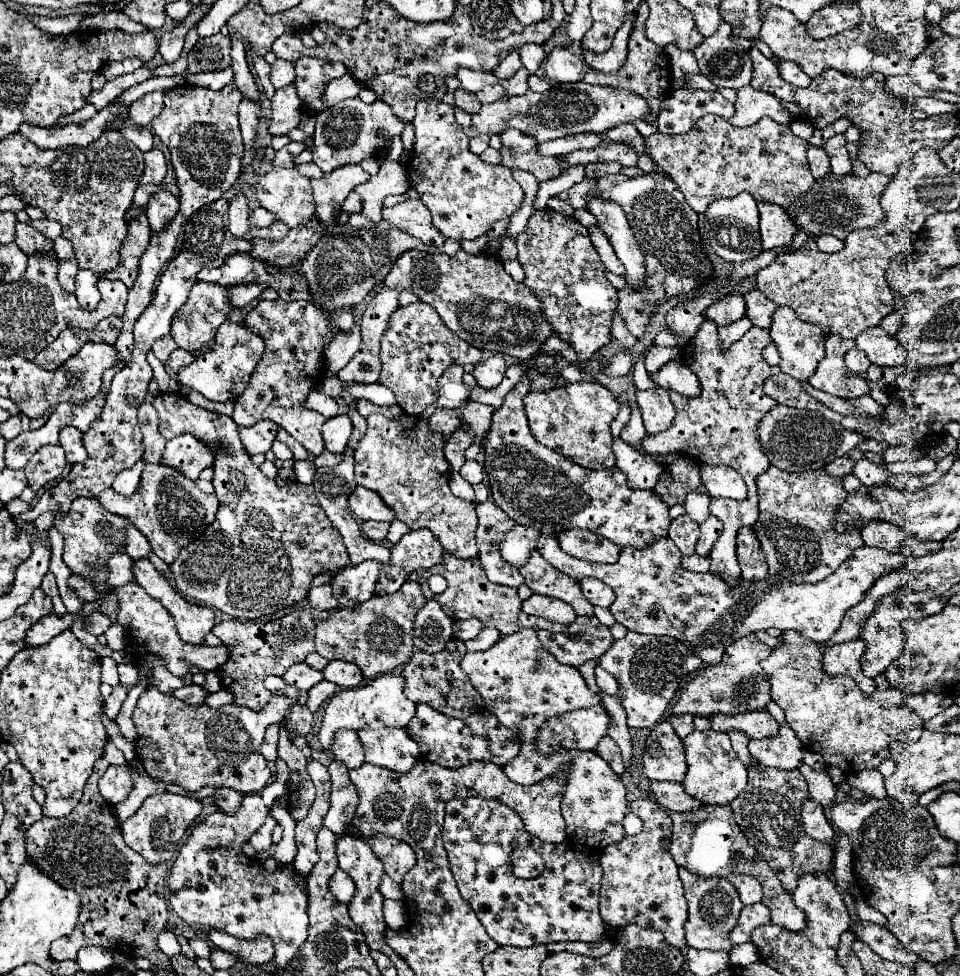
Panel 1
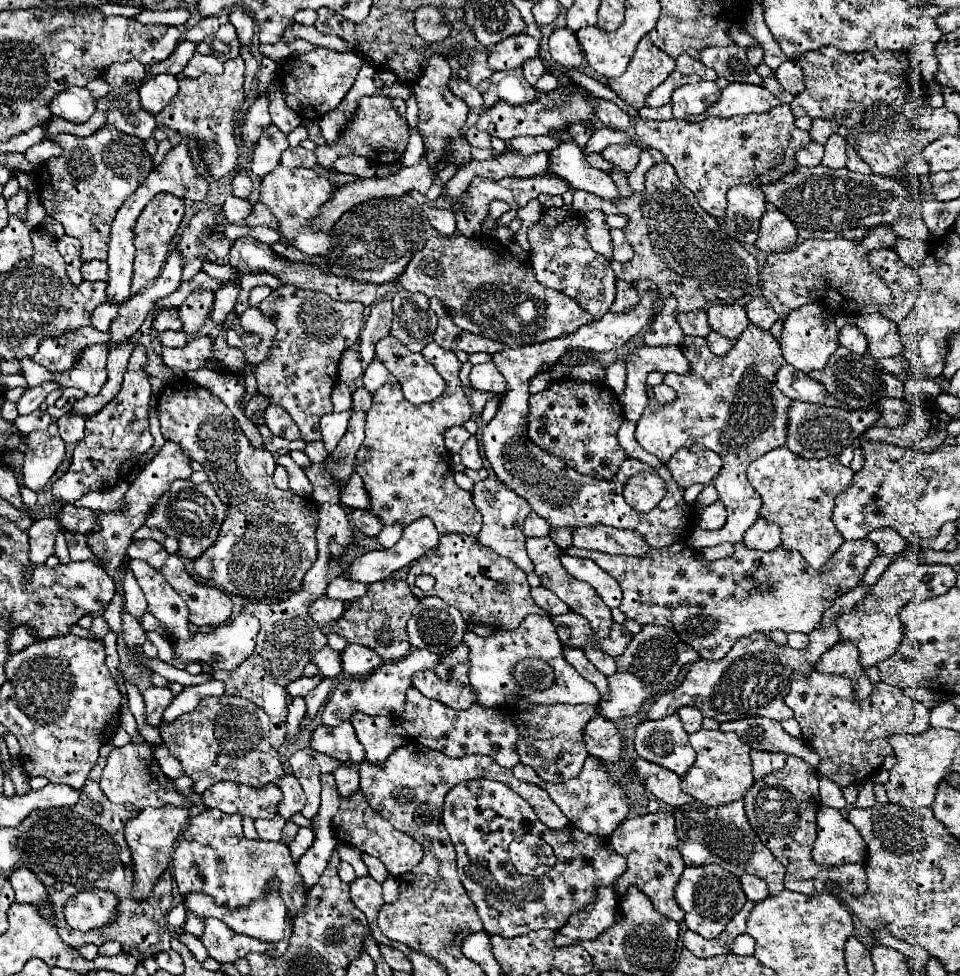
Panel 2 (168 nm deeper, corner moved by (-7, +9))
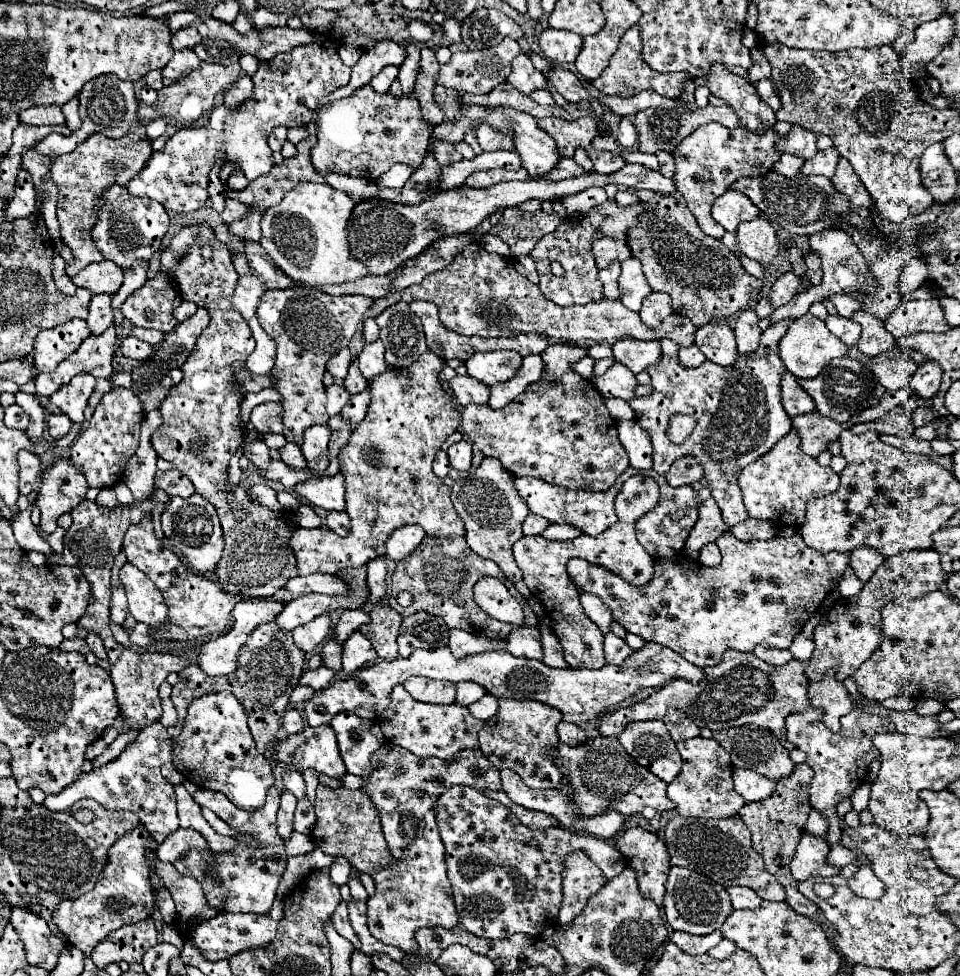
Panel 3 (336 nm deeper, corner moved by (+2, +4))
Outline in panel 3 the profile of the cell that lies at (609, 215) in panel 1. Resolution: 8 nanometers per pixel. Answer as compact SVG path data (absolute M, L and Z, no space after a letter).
M460 105L460 113L464 117L470 117L472 121L478 121L478 123L490 125L494 129L500 129L500 133L510 133L510 137L514 137L514 149L522 157L522 167L526 167L526 171L530 173L532 179L540 179L560 159L554 139L548 137L542 129L538 129L536 119L526 115L526 113L518 113L516 109L486 109L486 107L476 107L476 105L470 105L470 107Z

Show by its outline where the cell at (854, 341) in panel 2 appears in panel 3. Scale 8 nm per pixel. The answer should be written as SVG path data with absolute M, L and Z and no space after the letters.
M828 315L826 319L826 327L832 335L836 335L842 343L846 343L848 347L850 345L856 345L858 343L858 337L860 337L860 325L852 319L846 319L846 317L840 317L840 315Z

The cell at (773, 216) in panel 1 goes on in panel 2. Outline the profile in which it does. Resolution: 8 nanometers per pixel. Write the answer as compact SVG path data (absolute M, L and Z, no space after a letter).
M767 202L767 212L761 218L759 238L755 246L765 252L783 252L791 250L795 242L797 242L795 224L783 212L779 212L779 208Z

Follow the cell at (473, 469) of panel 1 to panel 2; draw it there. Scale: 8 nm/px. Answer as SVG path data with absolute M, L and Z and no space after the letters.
M471 436L465 446L461 448L459 452L461 456L461 462L465 464L465 468L471 468L471 470L481 470L483 468L483 458L479 454L479 446L477 446L477 438Z

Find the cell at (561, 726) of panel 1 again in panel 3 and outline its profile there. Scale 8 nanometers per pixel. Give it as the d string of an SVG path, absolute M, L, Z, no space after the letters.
M500 697L498 713L486 721L478 733L482 753L498 767L516 771L524 783L532 789L556 789L562 781L558 767L554 765L554 753L558 741L556 725L562 721L558 709L538 701L514 701Z

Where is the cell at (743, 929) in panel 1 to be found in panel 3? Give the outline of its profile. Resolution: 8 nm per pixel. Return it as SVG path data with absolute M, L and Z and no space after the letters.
M674 931L670 935L670 941L674 945L678 945L684 953L688 955L702 955L706 953L710 947L718 945L722 941L722 933L720 931L714 931L710 935L704 935L704 937L696 937L696 935L688 935L688 933L682 933L682 931Z

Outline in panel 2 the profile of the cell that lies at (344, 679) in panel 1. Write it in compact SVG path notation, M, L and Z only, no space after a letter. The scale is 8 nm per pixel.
M351 644L341 652L341 664L343 664L343 672L349 676L369 676L383 664L383 660L375 656L371 648Z

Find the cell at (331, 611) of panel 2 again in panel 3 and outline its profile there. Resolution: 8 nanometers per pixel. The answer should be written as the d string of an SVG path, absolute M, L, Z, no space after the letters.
M320 615L314 621L298 627L292 631L294 643L298 645L298 649L302 649L306 655L314 653L314 649L318 649L324 639L330 635L330 617L328 615Z

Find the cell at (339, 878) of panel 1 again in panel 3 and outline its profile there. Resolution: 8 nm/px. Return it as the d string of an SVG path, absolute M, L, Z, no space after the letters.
M336 857L334 863L330 865L330 877L332 877L332 881L334 881L336 885L348 883L350 869L352 869L352 865L346 861L346 857Z

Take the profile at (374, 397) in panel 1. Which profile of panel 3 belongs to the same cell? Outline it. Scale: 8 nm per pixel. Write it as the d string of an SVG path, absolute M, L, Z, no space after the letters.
M346 347L346 349L342 349L336 357L332 357L332 359L328 361L326 369L334 375L334 379L344 379L344 377L348 375L350 363L352 363L352 353L350 352L350 349Z

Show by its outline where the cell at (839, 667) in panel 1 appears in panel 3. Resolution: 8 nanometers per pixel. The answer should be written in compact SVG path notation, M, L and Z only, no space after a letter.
M828 671L822 681L810 683L808 699L814 709L822 711L822 723L834 733L840 731L840 717L854 709L844 683L836 681L832 671Z

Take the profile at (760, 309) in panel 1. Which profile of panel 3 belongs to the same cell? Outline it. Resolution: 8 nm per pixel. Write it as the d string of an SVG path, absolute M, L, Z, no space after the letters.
M746 309L740 313L740 317L736 321L734 337L736 337L740 355L748 355L748 353L754 353L754 349L758 349L760 329L758 329L758 317L752 309Z

